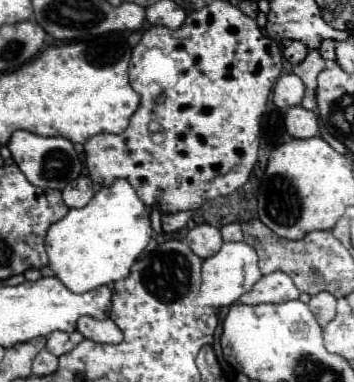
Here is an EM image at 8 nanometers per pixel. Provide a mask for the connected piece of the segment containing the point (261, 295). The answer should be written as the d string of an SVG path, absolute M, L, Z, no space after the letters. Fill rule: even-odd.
M271 272L263 276L243 298L239 298L243 304L281 304L287 300L299 298L299 290L293 284L293 280L285 272Z

